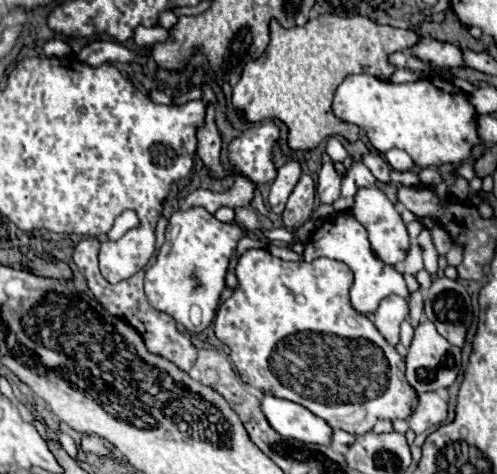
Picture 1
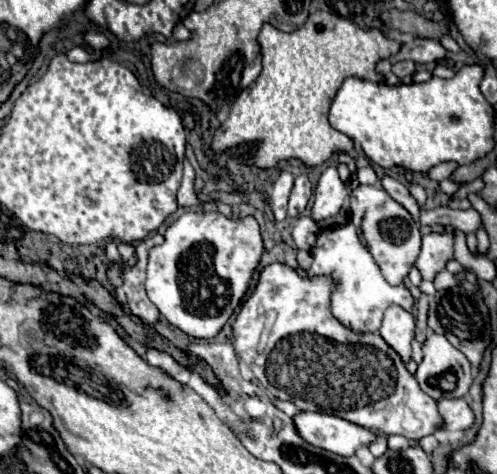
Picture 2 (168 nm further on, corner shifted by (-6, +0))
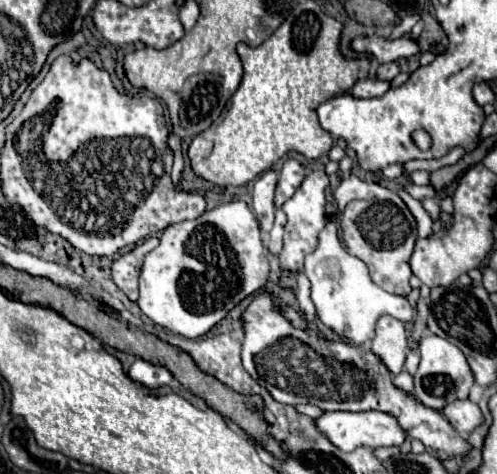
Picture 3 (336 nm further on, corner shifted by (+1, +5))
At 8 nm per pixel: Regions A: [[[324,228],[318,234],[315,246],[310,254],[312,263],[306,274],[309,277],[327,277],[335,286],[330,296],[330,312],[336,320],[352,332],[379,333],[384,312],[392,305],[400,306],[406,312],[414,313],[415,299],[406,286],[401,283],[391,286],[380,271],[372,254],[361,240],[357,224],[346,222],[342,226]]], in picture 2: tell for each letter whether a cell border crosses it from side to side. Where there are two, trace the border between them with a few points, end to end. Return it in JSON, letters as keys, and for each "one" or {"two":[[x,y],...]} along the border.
{"A":"one"}

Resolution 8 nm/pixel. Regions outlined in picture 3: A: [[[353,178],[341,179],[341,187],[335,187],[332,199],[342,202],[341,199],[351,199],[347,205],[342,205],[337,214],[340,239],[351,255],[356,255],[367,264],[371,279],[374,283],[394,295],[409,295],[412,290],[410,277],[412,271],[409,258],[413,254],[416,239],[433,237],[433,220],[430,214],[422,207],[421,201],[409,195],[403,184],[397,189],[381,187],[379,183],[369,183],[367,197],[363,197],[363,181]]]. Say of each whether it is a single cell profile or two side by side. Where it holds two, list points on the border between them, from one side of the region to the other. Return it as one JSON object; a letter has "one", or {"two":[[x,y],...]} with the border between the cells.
{"A":{"two":[[396,189],[396,194],[412,214],[418,236]]}}

